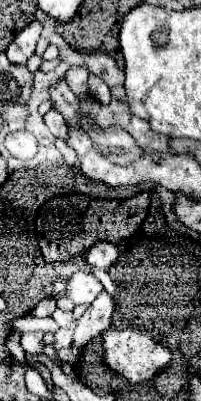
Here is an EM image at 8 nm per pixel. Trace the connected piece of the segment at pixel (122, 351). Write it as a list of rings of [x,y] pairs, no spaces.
[[[106,329],[104,331],[104,363],[128,379],[130,383],[142,383],[152,379],[160,369],[164,369],[172,361],[170,349],[166,349],[162,343],[154,341],[148,333],[142,333],[138,329]]]

